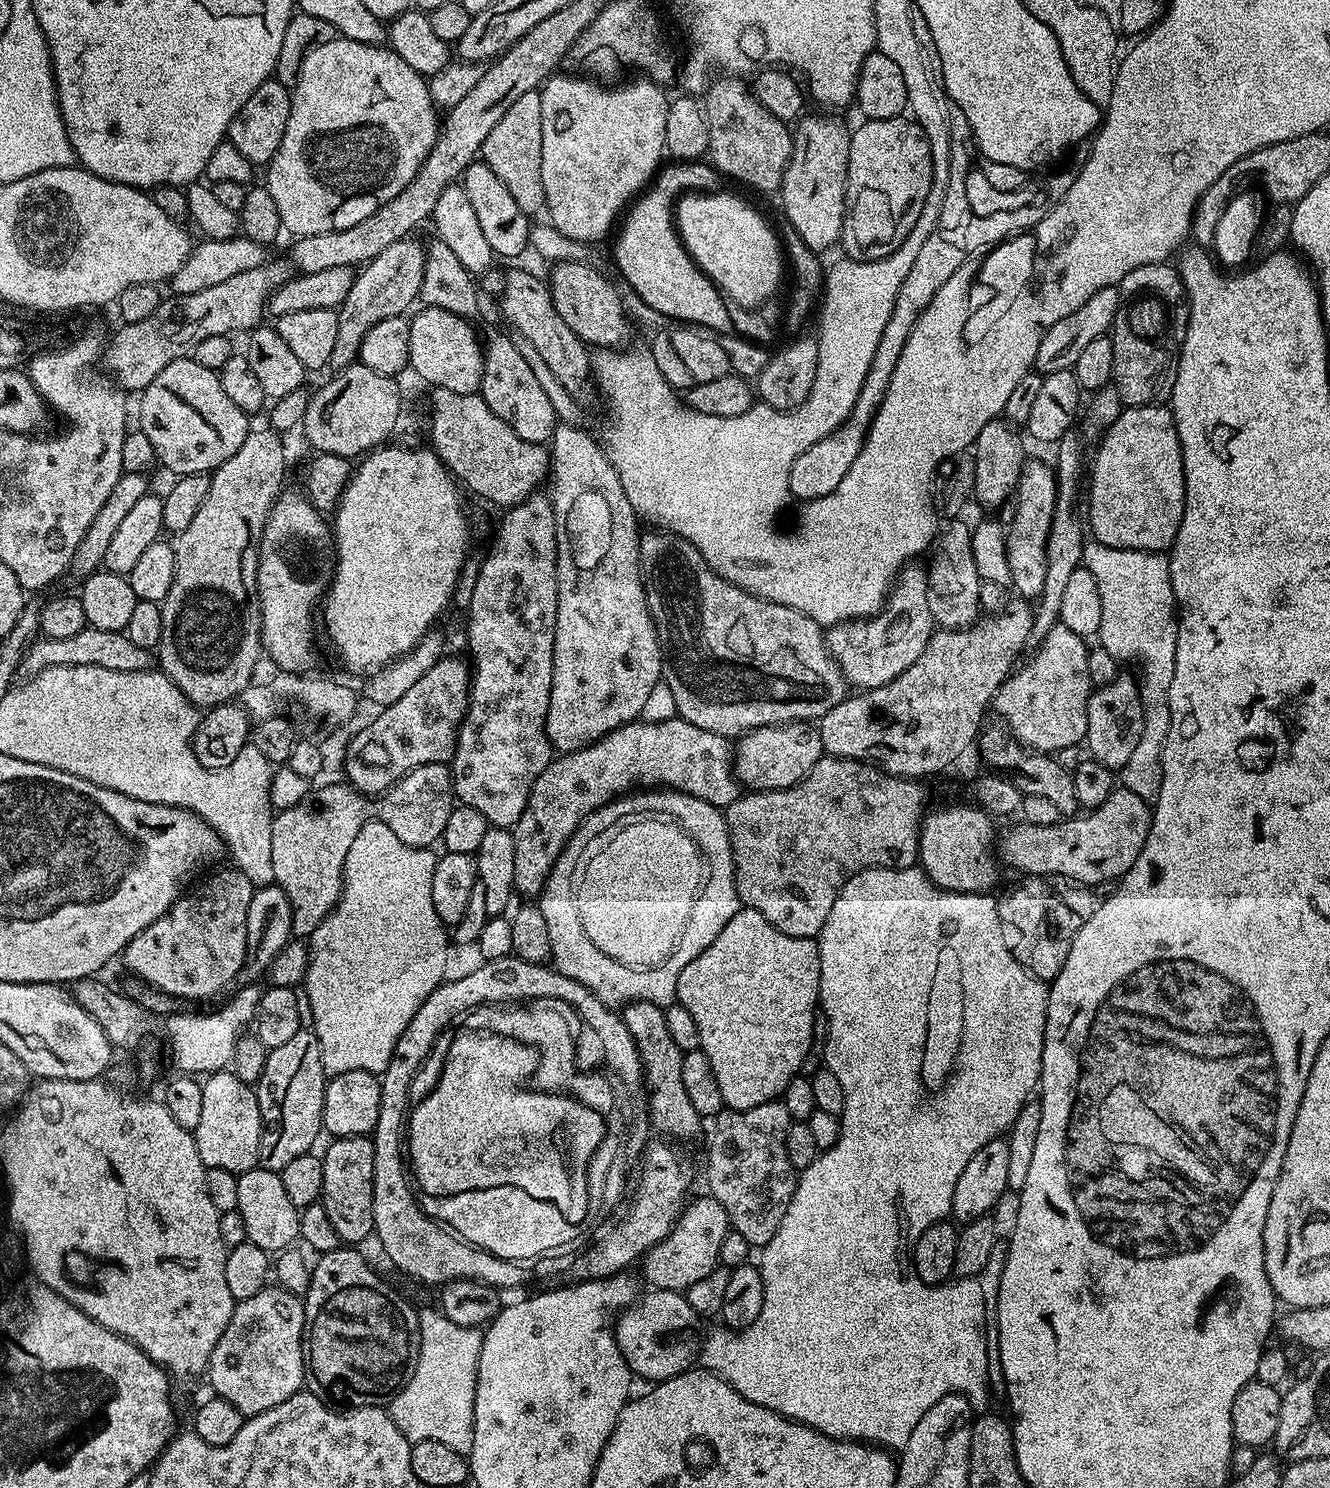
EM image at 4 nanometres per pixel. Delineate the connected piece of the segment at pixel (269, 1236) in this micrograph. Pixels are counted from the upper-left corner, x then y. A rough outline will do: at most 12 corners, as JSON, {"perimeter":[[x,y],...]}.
{"perimeter":[[279,1173],[238,1177],[248,1241],[274,1254],[300,1235]]}

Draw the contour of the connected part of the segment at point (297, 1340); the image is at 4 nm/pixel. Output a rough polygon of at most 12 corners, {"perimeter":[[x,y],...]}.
{"perimeter":[[303,1299],[239,1301],[206,1369],[245,1418],[306,1384]]}

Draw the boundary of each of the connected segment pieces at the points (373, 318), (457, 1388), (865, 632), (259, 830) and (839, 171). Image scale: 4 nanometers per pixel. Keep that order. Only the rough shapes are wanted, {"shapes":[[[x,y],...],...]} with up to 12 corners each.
{"shapes":[[[399,240],[356,272],[329,369],[419,301],[425,251]],[[419,1309],[418,1366],[390,1401],[412,1444],[474,1442],[481,1329]],[[900,569],[876,615],[827,629],[853,689],[894,682],[934,623],[928,573]],[[251,742],[230,766],[176,756],[176,806],[224,839],[255,889],[276,884],[273,771]],[[805,115],[783,219],[818,254],[840,244],[850,128]]]}

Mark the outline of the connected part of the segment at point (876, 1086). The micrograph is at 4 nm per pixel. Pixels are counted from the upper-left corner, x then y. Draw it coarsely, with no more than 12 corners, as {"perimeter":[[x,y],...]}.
{"perimeter":[[919,866],[818,937],[834,1146],[698,1360],[831,1440],[989,1411],[914,1270],[1040,1082],[1049,985]]}

